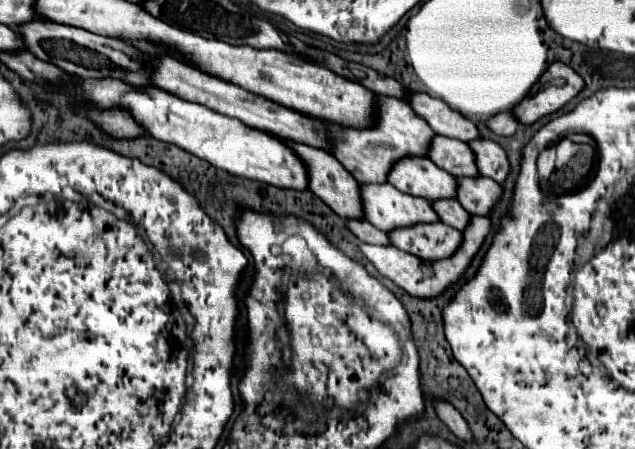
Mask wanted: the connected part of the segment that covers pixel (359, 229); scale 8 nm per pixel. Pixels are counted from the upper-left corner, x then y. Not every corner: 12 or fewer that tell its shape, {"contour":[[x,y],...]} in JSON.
{"contour":[[345,219],[347,229],[363,243],[389,245],[387,235],[361,219]]}

